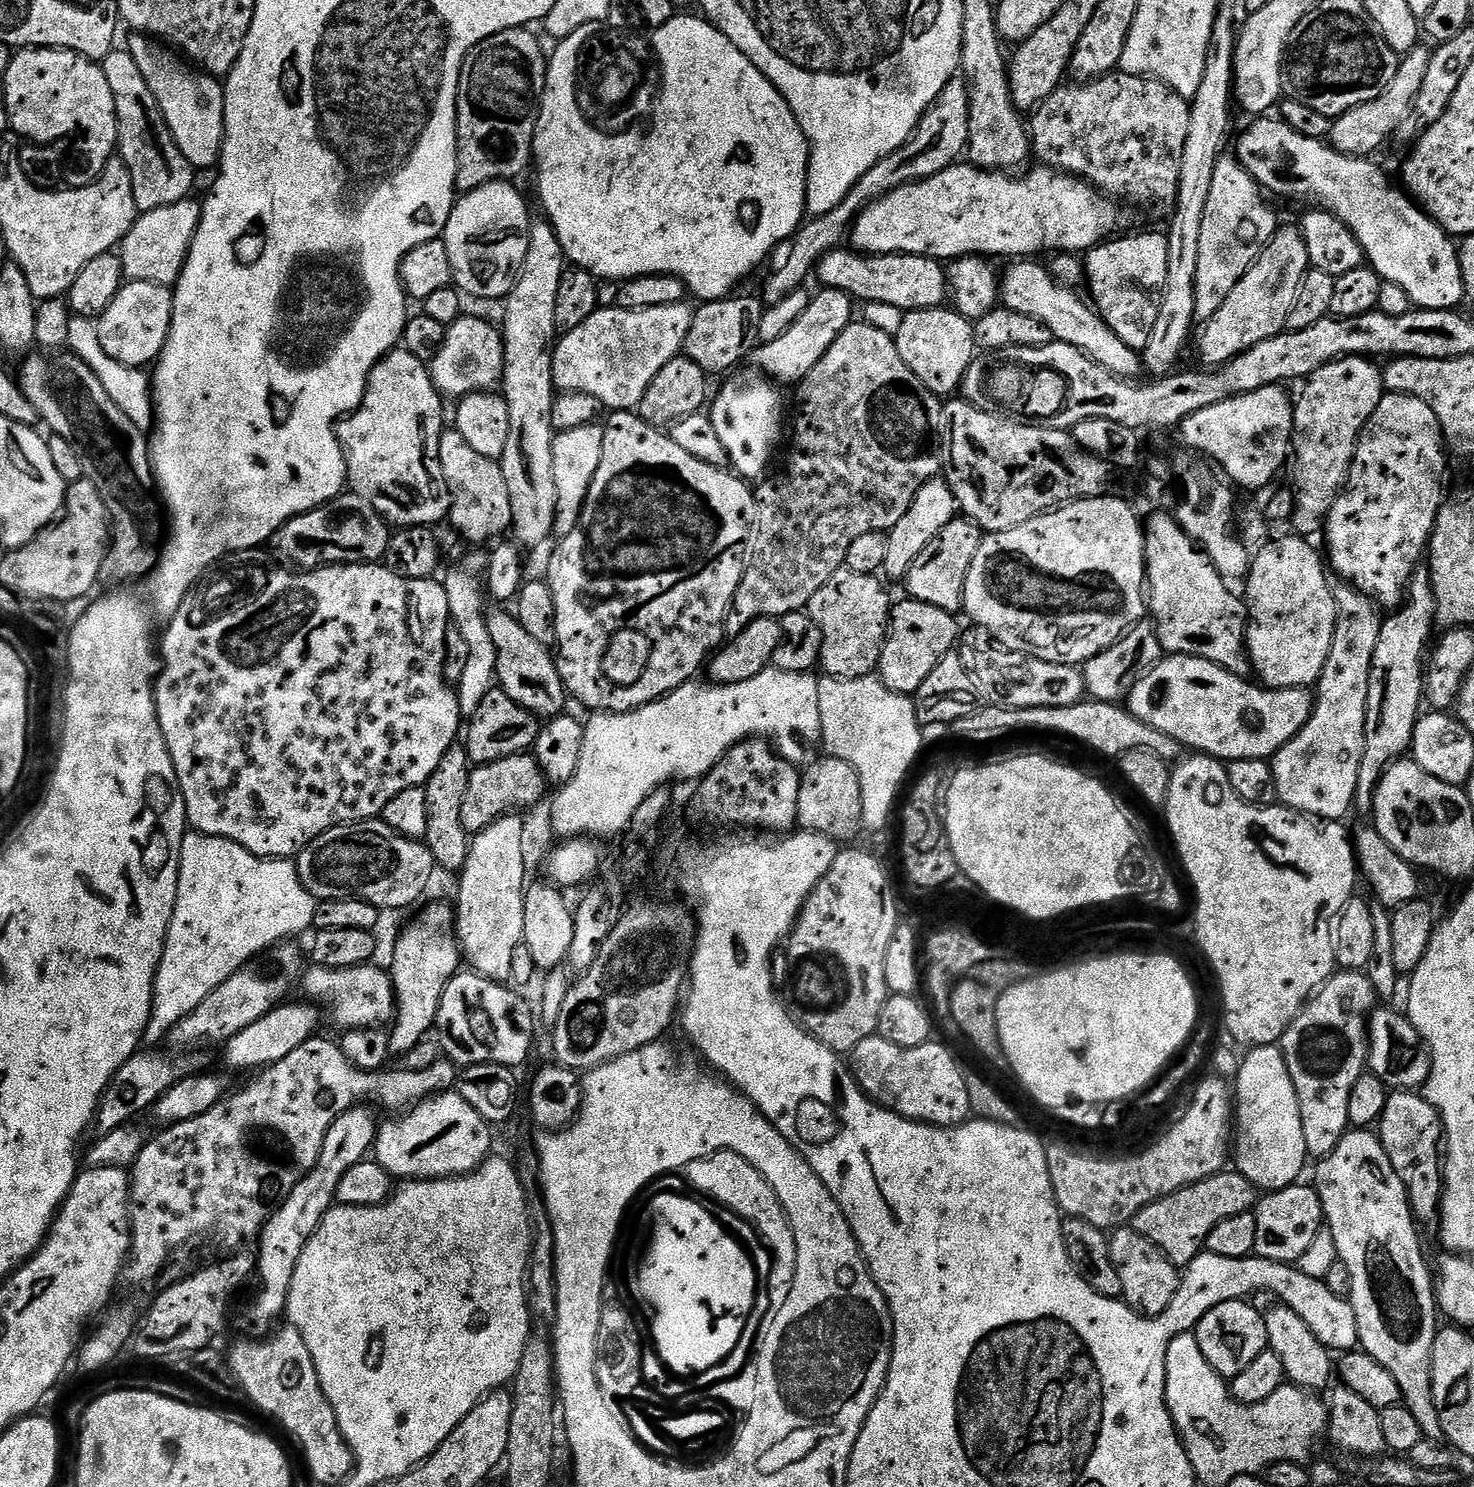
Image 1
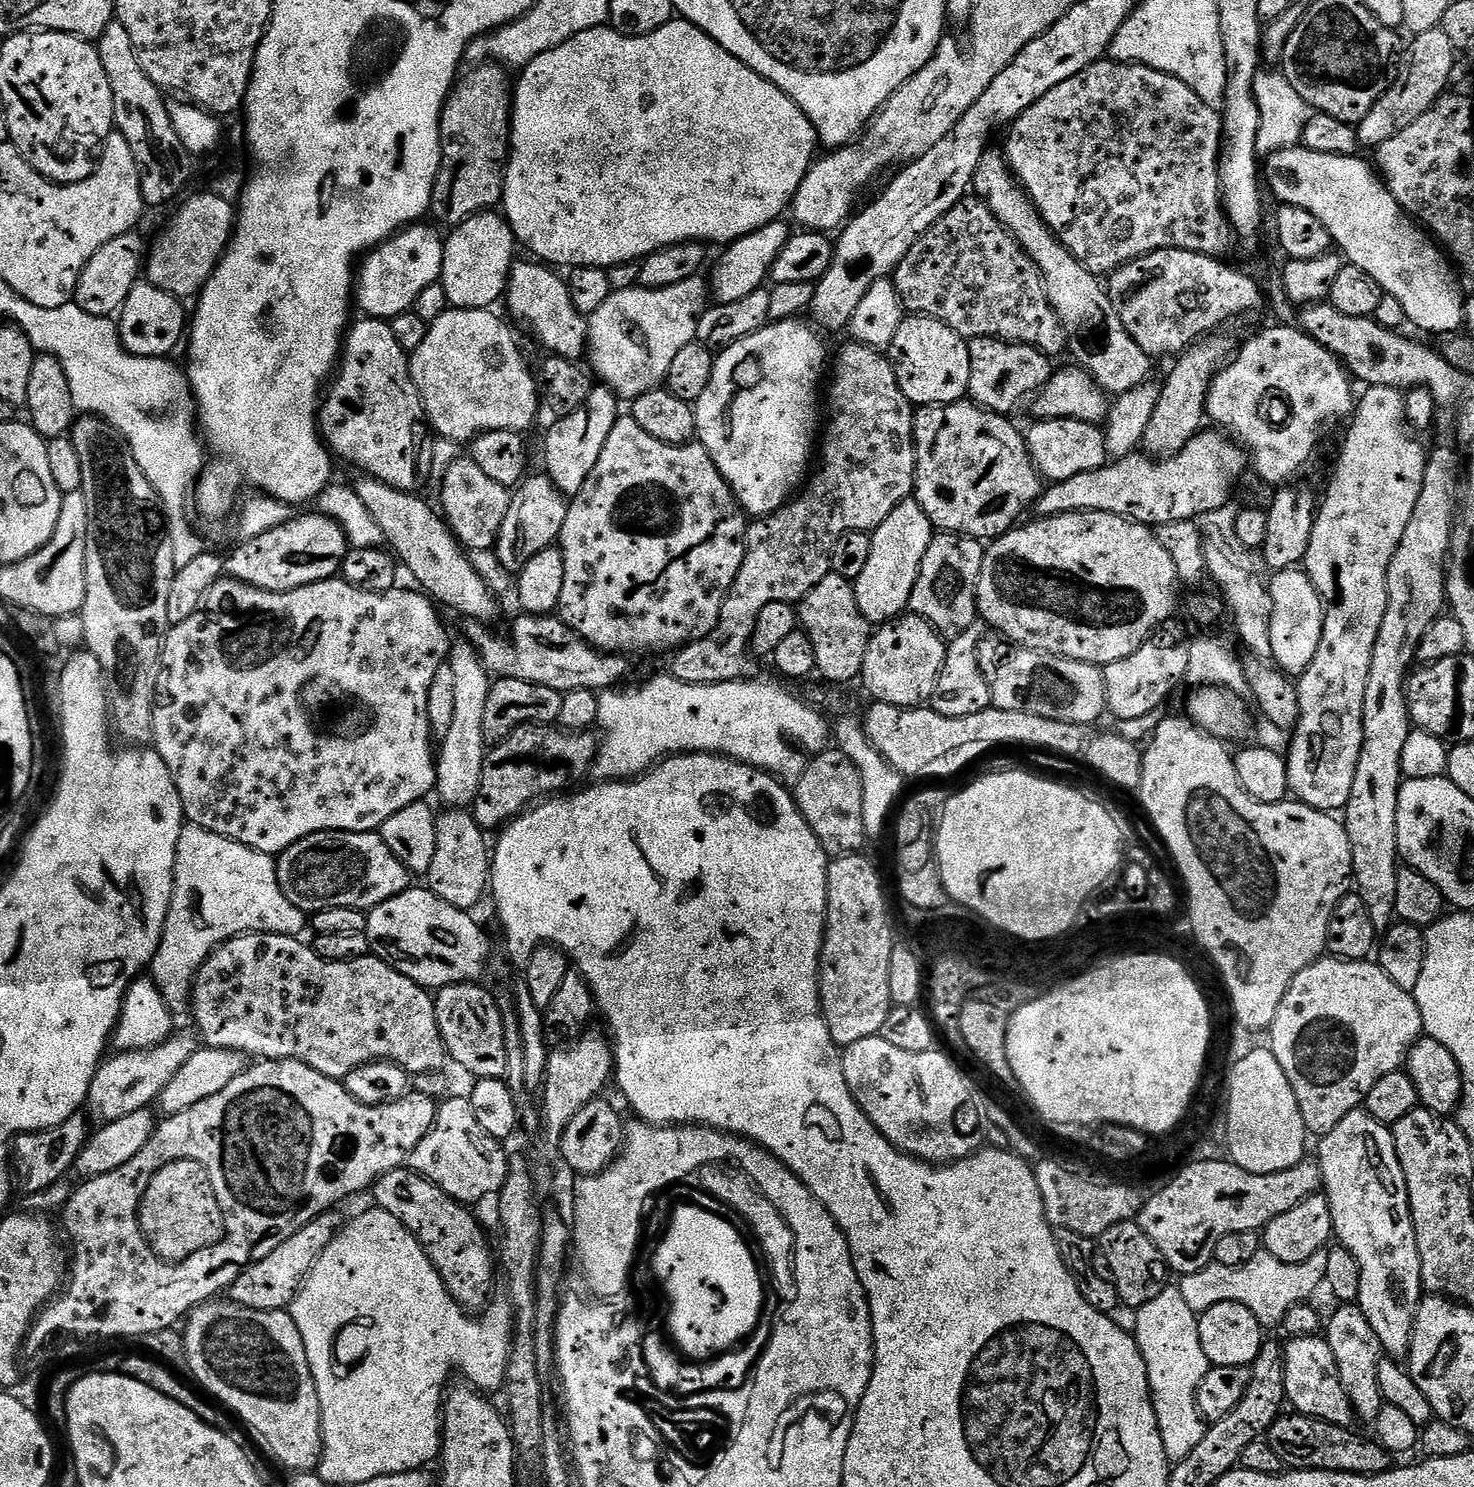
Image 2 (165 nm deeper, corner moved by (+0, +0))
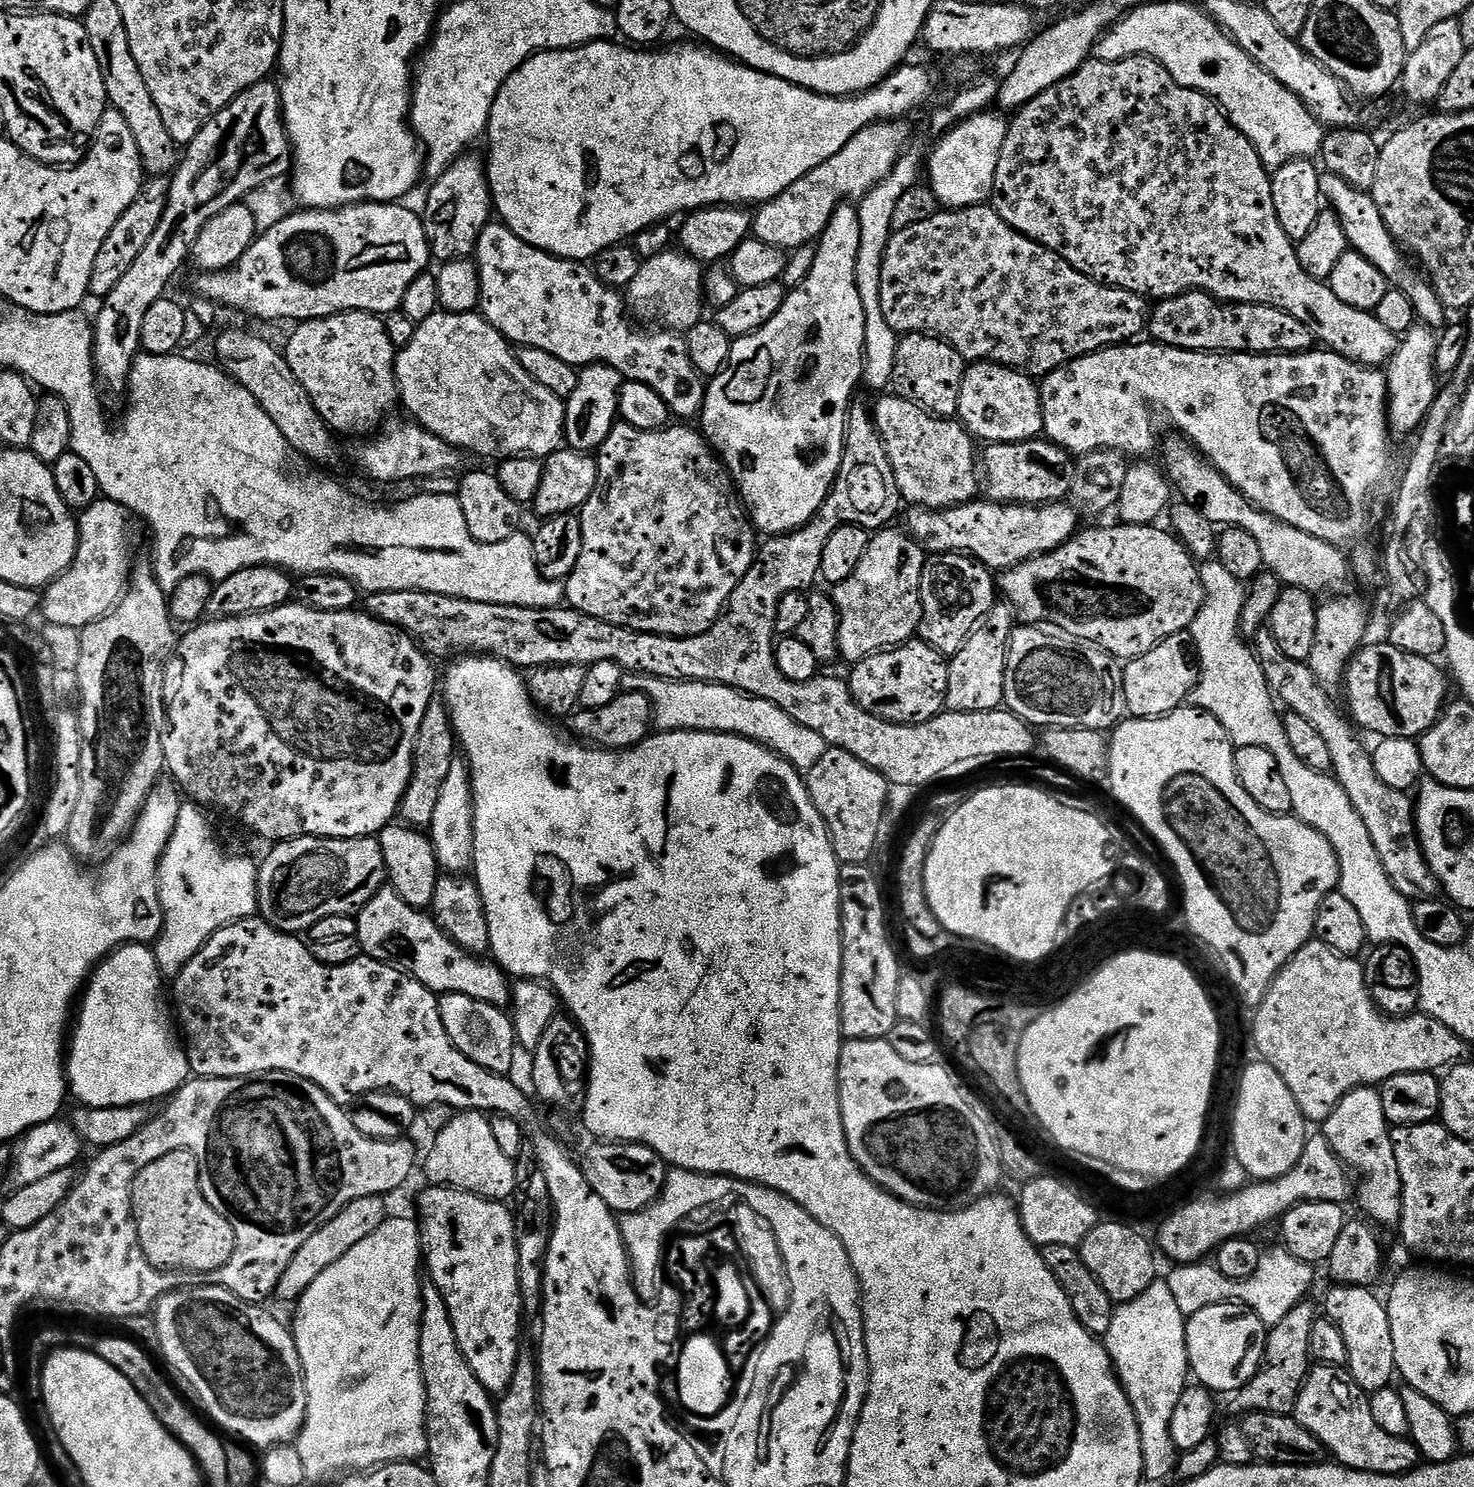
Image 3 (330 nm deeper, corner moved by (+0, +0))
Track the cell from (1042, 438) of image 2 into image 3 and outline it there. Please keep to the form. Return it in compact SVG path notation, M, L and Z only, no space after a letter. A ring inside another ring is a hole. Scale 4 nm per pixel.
M1037 438L1026 442L1006 442L988 444L982 452L982 480L986 485L987 499L997 504L1055 504L1063 501L1072 491L1076 460L1073 453L1059 448L1047 438Z

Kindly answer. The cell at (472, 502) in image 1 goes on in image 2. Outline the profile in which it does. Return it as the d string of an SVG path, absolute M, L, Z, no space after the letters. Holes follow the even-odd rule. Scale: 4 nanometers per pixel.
M470 458L456 460L444 472L444 481L440 484L440 504L442 515L452 533L460 542L460 547L469 553L490 552L495 549L498 530L502 526L502 518L506 518L508 501L510 499L509 489L503 488L494 478L489 478L479 466Z

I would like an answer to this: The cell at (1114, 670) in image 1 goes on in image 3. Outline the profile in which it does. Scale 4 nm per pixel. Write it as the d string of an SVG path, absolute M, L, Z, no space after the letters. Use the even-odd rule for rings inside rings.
M1191 631L1179 632L1166 638L1158 646L1154 646L1154 650L1127 661L1123 665L1123 670L1124 706L1129 717L1138 720L1153 720L1170 714L1175 708L1185 707L1186 701L1191 697L1200 677L1200 661L1196 658L1196 646L1192 643Z

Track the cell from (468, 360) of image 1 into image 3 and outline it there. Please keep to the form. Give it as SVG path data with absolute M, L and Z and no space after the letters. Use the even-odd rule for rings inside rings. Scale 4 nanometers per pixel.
M438 310L430 318L423 320L421 324L417 324L414 338L410 338L410 342L405 348L401 348L397 351L396 387L400 389L400 404L403 405L403 407L408 407L408 412L412 415L409 417L411 417L415 423L421 424L430 434L442 438L442 442L459 448L465 453L473 452L476 456L489 456L490 459L496 460L495 462L500 462L505 458L514 456L546 458L550 454L559 452L562 445L565 443L565 401L560 400L554 394L550 394L550 390L546 390L546 386L541 386L539 382L534 382L534 378L530 378L530 374L526 374L526 370L522 370L522 366L518 362L513 345L500 333L500 331L498 331L498 329L494 326L490 326L490 322L484 319L479 311L445 312L443 310Z

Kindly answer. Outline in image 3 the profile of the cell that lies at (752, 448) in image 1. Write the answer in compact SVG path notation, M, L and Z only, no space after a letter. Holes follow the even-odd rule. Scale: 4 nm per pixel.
M851 203L840 204L830 218L826 230L820 235L816 244L816 257L814 266L810 266L810 274L805 280L791 289L785 295L782 306L766 326L762 326L757 332L752 332L748 336L733 339L730 358L726 366L707 381L704 394L704 408L698 417L699 427L702 435L709 444L712 445L717 456L724 461L725 468L732 474L737 492L747 511L750 519L761 533L769 537L783 536L785 532L793 532L796 528L801 528L826 502L826 498L832 489L832 483L836 481L838 470L842 466L842 454L844 453L844 435L848 425L848 410L854 403L852 395L856 392L856 387L860 388L863 374L863 346L866 336L866 319L863 314L862 299L858 292L858 282L855 280L855 260L858 258L859 248L859 214Z

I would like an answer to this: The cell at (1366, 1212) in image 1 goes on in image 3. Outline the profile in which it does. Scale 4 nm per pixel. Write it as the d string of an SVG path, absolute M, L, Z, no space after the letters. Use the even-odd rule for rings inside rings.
M1369 1086L1356 1088L1343 1096L1334 1114L1324 1121L1322 1135L1328 1139L1340 1161L1358 1173L1358 1200L1360 1196L1360 1208L1365 1212L1361 1213L1378 1226L1399 1225L1403 1214L1402 1182L1398 1162L1394 1158L1392 1128L1386 1118L1386 1110L1382 1110L1379 1091Z

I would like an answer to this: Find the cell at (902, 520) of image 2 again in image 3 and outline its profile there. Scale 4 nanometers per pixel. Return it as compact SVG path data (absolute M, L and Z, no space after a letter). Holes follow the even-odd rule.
M885 526L869 539L866 554L862 554L862 562L858 562L858 570L846 582L835 585L834 599L836 613L840 616L838 626L838 642L840 656L849 660L854 666L859 660L865 660L876 652L887 652L889 648L899 648L901 644L909 643L912 636L921 631L924 615L920 605L920 575L924 569L926 553L907 531L900 532L893 526Z

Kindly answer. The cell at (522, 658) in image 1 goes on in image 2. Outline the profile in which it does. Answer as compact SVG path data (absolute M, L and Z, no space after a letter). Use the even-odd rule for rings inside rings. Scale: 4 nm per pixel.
M363 474L357 475L354 487L358 498L362 498L362 506L370 510L374 522L382 530L387 547L398 557L399 563L408 567L408 572L417 580L419 587L437 605L445 604L448 608L453 608L456 612L461 612L464 616L469 616L472 622L489 622L496 616L496 600L491 588L485 580L480 577L478 570L472 565L469 553L460 547L459 540L452 535L443 515L435 507L431 508L420 494L403 492L394 486L386 486L386 482L375 480L372 476Z

